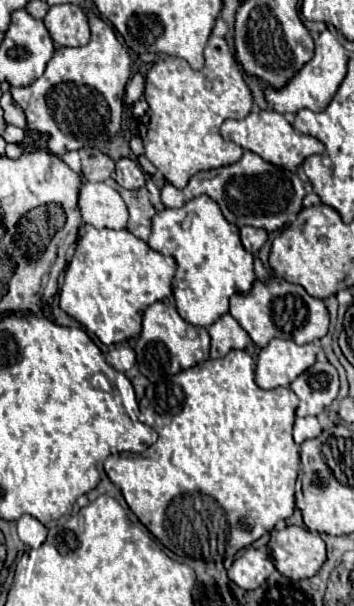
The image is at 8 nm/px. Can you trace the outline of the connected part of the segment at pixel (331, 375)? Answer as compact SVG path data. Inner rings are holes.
M328 360L314 362L294 382L292 390L300 398L296 416L318 416L338 396L338 372Z

